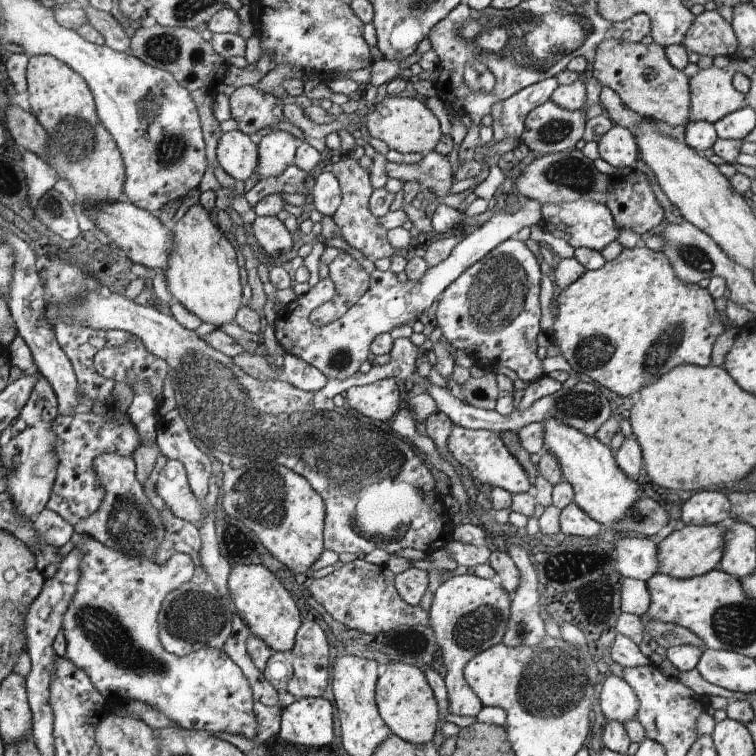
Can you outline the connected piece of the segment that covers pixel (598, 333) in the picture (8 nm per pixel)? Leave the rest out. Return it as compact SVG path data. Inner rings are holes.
M646 246L641 248L624 247L615 259L606 261L602 268L585 270L585 273L576 282L573 282L563 291L558 291L556 301L558 302L558 307L556 308L558 309L558 316L555 317L554 324L549 331L550 341L554 345L558 345L574 372L578 373L578 375L586 374L592 381L602 384L602 386L609 388L620 396L635 397L640 389L651 385L663 374L669 373L675 366L689 364L707 367L710 365L710 354L716 338L725 330L731 328L722 323L722 318L716 307L714 307L714 299L708 293L708 289L701 288L696 280L692 283L683 283L675 275L667 256L662 251L653 251Z

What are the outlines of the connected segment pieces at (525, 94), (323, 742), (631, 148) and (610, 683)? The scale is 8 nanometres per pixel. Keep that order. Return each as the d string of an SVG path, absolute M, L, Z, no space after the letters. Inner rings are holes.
M551 77L519 90L509 99L495 102L490 108L494 140L520 139L529 113L549 101L558 85L558 79Z
M304 697L282 710L279 736L287 746L322 749L332 742L332 728L332 704L324 697Z
M613 125L597 143L600 158L616 168L626 168L640 157L636 135L620 125Z
M608 674L603 684L599 704L602 719L617 720L621 723L636 720L641 708L641 701L629 682L612 674Z

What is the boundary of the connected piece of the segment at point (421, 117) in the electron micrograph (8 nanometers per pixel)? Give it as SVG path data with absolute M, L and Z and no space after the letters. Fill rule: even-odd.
M389 97L376 104L369 105L364 116L366 128L374 138L380 138L388 145L389 150L401 153L434 152L436 144L445 130L440 130L438 117L432 114L424 102L412 97Z

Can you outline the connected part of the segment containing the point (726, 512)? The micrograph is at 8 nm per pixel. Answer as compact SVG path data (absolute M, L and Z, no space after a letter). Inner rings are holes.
M698 491L681 508L685 525L718 525L730 518L731 502L722 492Z

